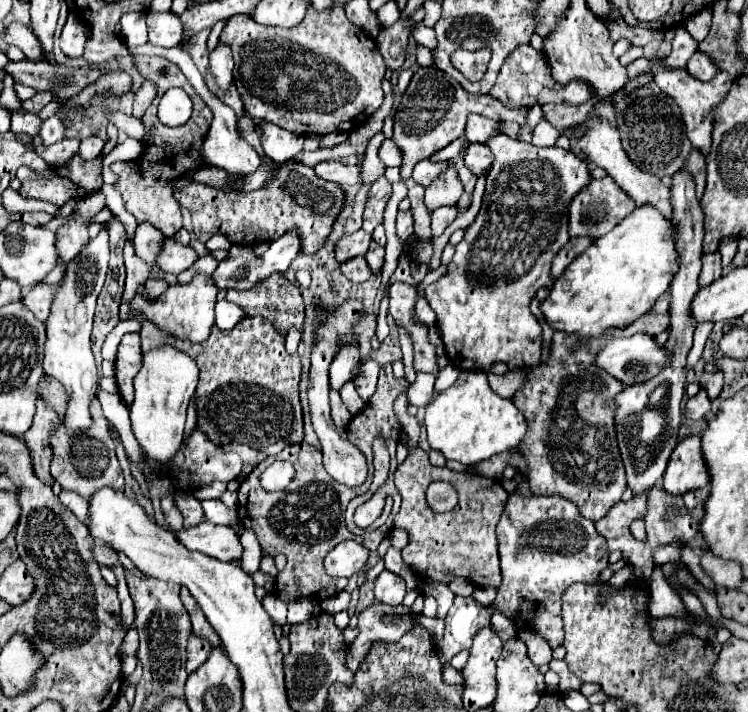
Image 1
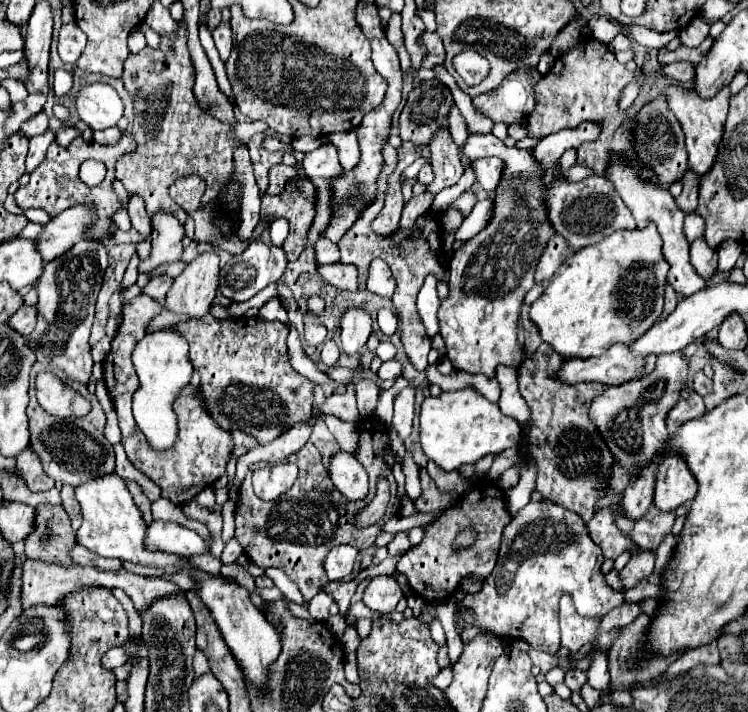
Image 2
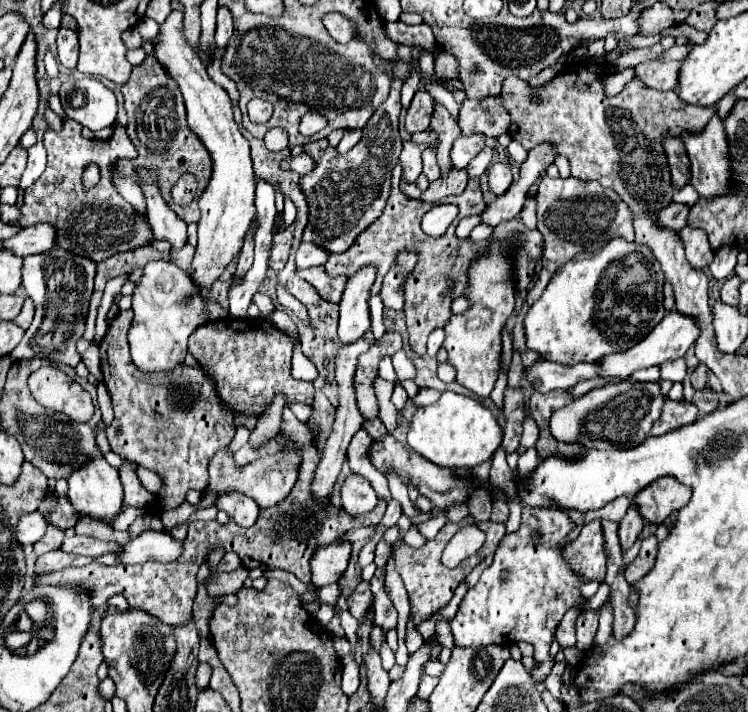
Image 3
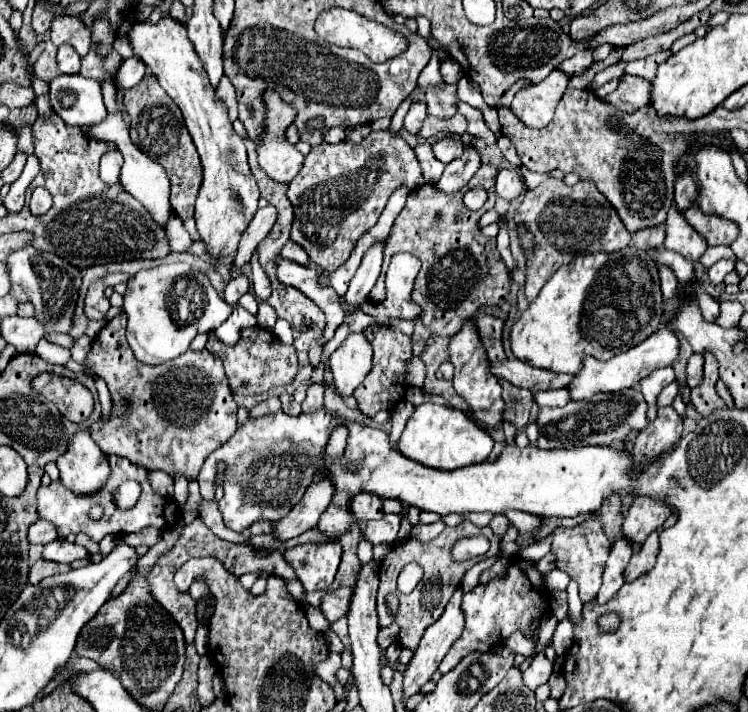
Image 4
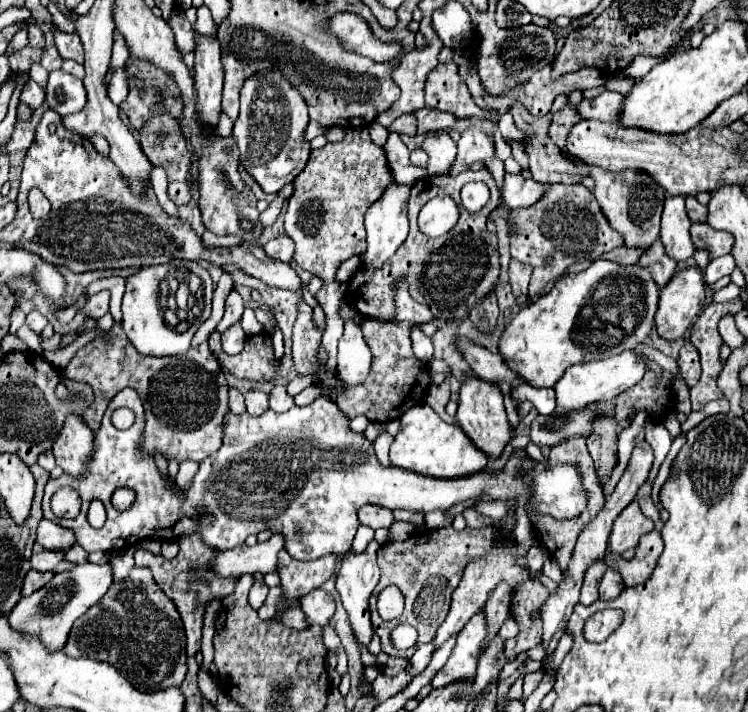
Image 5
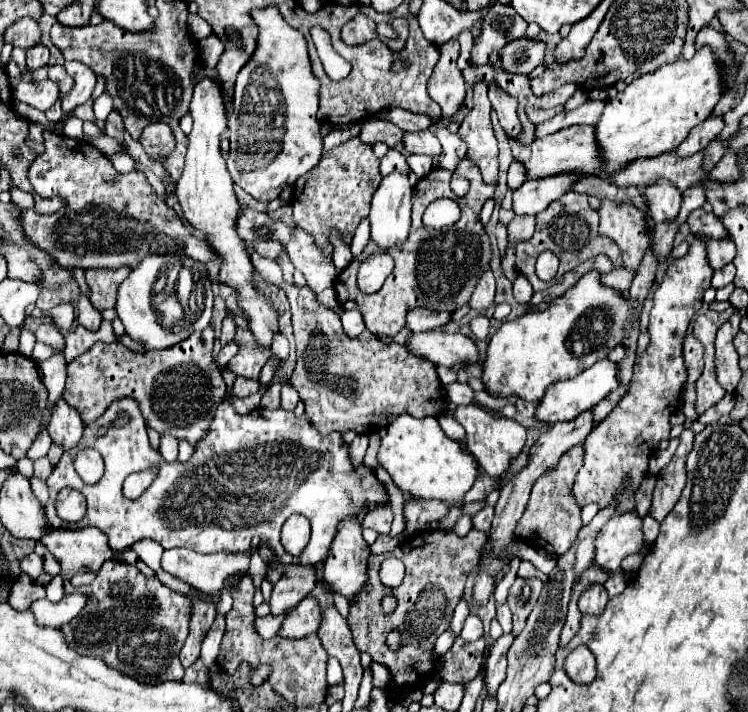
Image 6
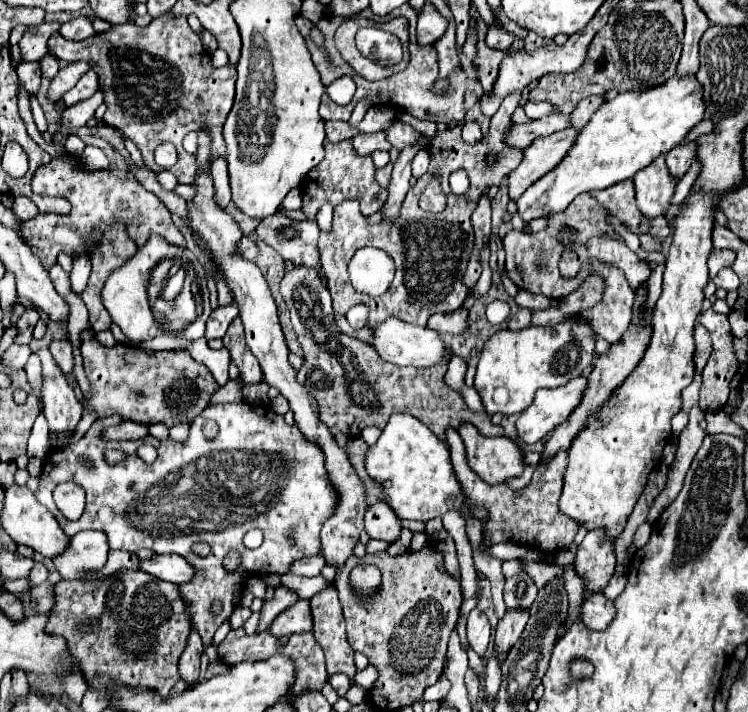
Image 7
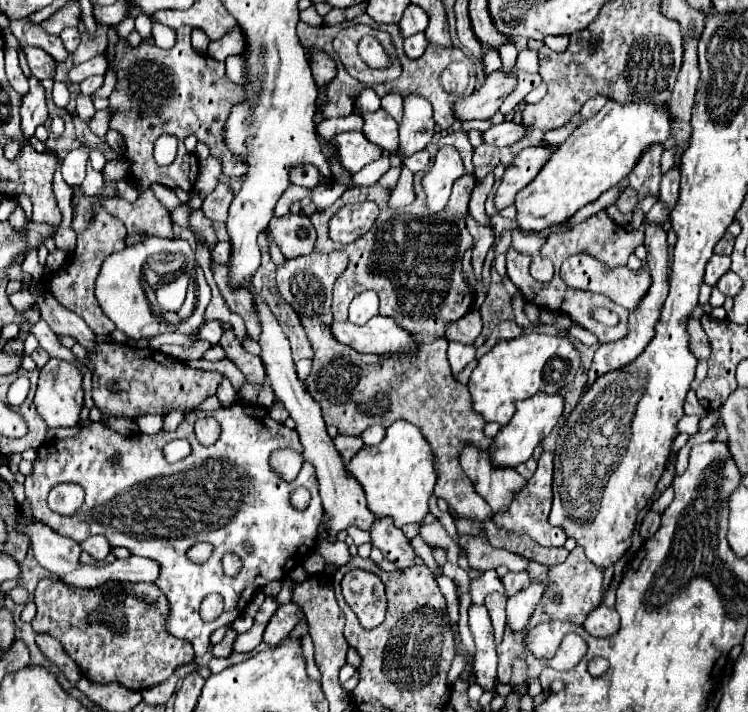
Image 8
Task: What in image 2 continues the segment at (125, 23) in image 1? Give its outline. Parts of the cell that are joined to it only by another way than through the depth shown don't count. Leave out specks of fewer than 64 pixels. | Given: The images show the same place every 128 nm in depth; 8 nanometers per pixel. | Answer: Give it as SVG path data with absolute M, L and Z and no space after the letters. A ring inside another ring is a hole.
M136 28L134 32L132 32L132 36L128 38L128 48L130 48L130 52L132 54L138 54L142 48L146 46L146 40L144 40L144 34Z

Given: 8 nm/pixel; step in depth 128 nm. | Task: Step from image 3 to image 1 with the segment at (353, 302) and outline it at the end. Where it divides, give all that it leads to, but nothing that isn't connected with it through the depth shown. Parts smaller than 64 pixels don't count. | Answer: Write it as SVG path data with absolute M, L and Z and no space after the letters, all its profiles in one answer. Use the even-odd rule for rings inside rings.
M350 338L348 342L344 342L344 348L340 348L340 352L330 364L330 386L336 390L342 388L342 384L352 378L352 372L358 362L360 362L358 340Z

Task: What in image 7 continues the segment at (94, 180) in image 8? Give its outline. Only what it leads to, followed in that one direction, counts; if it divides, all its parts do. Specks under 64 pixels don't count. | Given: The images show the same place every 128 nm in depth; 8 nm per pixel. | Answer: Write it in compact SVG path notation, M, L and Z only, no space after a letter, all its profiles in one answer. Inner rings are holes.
M76 135L69 136L65 143L65 148L71 155L82 155L85 147L86 144Z

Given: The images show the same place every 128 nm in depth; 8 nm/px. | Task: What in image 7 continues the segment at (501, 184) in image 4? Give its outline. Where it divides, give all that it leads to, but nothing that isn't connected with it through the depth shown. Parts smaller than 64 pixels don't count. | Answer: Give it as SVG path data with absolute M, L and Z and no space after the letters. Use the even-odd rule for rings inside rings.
M674 76L668 80L668 84L662 84L660 88L644 88L636 92L624 92L618 94L614 100L604 102L590 118L590 122L578 132L572 148L562 158L562 162L552 168L548 174L544 174L540 180L536 180L518 200L518 214L524 222L530 222L534 218L552 216L558 212L564 212L570 202L582 194L582 192L594 192L610 188L622 180L632 178L638 170L646 168L656 156L668 154L680 140L704 118L704 100L702 100L702 88L696 82L694 76L688 76L688 80L680 80Z

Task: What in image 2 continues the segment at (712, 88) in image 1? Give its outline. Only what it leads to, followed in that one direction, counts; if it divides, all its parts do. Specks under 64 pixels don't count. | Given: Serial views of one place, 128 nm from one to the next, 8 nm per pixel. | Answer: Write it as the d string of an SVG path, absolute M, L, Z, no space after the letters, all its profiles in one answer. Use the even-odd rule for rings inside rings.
M670 86L668 88L668 104L670 104L670 110L674 112L674 116L678 118L680 126L682 126L682 132L686 136L686 150L688 150L688 166L690 170L702 178L712 166L714 166L714 160L716 160L716 154L718 154L718 144L722 140L722 132L724 132L724 122L726 122L726 116L728 116L728 100L730 100L730 90L728 88L722 88L714 98L710 100L700 100L700 96L694 96L696 92L690 90L682 90L682 88L676 88L676 86Z

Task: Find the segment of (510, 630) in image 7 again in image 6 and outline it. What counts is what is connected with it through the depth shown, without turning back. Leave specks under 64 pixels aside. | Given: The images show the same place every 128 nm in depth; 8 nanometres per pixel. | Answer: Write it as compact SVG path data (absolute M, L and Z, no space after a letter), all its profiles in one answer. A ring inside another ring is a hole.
M514 634L500 636L492 646L490 646L490 656L486 664L486 688L488 694L496 694L496 688L504 682L506 676L506 652L514 642Z

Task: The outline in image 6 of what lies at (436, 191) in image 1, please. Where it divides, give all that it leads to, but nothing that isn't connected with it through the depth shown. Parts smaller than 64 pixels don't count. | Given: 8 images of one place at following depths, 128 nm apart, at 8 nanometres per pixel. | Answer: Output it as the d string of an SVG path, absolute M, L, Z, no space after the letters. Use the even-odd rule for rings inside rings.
M452 38L440 46L440 60L426 86L428 96L442 108L442 116L446 116L446 118L458 112L458 108L464 100L464 94L466 94L464 76L462 76L460 68L456 66L458 50L460 50L460 46L458 46L456 38Z

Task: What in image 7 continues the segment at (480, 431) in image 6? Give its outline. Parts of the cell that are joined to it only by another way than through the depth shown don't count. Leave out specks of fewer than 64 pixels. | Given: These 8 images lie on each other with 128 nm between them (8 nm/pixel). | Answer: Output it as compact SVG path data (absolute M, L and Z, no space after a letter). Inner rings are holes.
M462 424L460 436L466 446L468 466L486 484L504 484L508 478L522 474L522 452L514 440L506 436L480 436L476 428L472 428L472 424Z

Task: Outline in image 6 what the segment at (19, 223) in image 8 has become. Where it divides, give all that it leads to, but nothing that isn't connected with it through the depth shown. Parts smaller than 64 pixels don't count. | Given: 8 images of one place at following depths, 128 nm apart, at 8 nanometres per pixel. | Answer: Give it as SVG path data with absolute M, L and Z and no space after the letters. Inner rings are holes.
M14 186L12 192L10 192L10 196L12 196L12 202L16 204L18 210L30 210L30 208L34 208L34 198L32 198L32 194L22 192L22 190L18 190L18 188Z

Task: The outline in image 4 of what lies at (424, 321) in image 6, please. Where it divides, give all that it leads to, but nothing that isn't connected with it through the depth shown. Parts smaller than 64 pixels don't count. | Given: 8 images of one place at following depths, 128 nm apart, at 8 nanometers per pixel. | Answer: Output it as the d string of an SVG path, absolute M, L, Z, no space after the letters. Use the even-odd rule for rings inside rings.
M396 254L386 272L386 300L378 304L370 314L376 322L390 318L414 320L420 316L420 306L410 296L410 282L414 282L420 270L420 260L411 254Z

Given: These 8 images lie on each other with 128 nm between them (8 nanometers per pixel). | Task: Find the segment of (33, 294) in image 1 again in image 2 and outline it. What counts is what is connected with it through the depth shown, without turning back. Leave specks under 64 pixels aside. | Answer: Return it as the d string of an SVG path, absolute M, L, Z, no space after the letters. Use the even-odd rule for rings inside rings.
M22 306L14 316L10 316L8 326L16 330L22 336L28 336L32 332L32 326L36 324L36 306Z

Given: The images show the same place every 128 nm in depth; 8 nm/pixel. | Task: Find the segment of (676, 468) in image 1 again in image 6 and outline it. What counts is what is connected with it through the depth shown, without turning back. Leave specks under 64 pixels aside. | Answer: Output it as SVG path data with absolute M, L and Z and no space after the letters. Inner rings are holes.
M636 512L628 516L612 516L596 536L594 566L606 572L616 572L620 562L644 548L642 518Z

